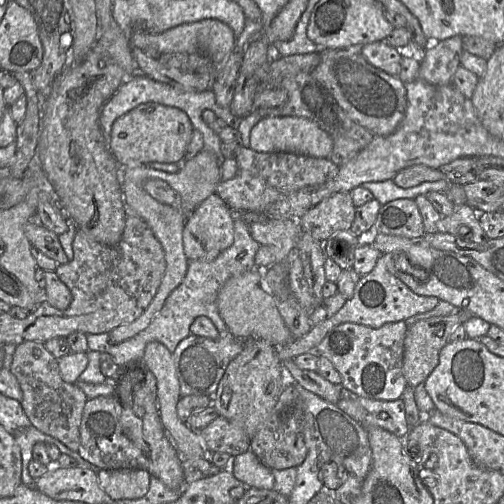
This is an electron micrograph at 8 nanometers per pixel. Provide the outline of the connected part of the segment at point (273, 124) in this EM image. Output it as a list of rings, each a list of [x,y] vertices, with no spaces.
[[[296,116],[264,117],[252,128],[249,147],[256,152],[287,152],[330,159],[333,140],[326,131],[308,119]]]

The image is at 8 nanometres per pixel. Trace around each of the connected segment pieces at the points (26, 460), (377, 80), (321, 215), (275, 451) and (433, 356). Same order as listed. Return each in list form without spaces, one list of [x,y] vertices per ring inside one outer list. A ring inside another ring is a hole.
[[[31,425],[28,428],[17,431],[14,434],[14,436],[21,450],[22,465],[23,465],[22,481],[25,485],[27,485],[28,465],[31,461],[33,461],[32,459],[33,448],[39,442],[56,445],[57,448],[61,451],[61,453],[67,454],[75,458],[76,461],[78,462],[78,465],[81,468],[88,468],[95,471],[96,473],[101,470],[100,468],[84,460],[77,452],[71,451],[60,441],[47,434],[44,434],[43,432],[35,428],[33,425]]]
[[[361,47],[322,50],[321,61],[312,76],[332,94],[350,119],[375,136],[388,136],[398,128],[404,118],[407,105],[406,84],[398,77],[370,64],[357,50]]]
[[[339,192],[322,200],[311,208],[301,219],[303,232],[324,242],[341,231],[350,231],[355,219],[352,196],[349,192]]]
[[[288,380],[272,414],[252,437],[250,450],[271,470],[283,470],[301,465],[308,456],[302,419],[303,406],[296,385]]]
[[[459,309],[458,312],[440,317],[432,317],[409,327],[404,341],[403,373],[407,383],[413,389],[423,384],[439,363],[442,348],[450,342],[453,330],[467,322],[474,315],[467,310]]]

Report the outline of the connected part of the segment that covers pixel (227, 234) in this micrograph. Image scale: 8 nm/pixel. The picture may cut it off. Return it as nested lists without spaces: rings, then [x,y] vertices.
[[[217,194],[201,202],[188,216],[182,234],[184,252],[189,261],[212,261],[234,242],[236,214]]]

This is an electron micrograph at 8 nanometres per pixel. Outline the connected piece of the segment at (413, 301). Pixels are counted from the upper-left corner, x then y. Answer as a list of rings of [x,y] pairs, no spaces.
[[[392,253],[382,255],[374,269],[362,276],[355,286],[353,296],[330,319],[313,326],[305,336],[294,339],[289,344],[277,347],[280,360],[295,359],[301,354],[314,352],[325,336],[336,326],[343,323],[357,323],[371,328],[380,328],[387,323],[405,321],[416,314],[434,309],[440,302],[435,296],[421,296],[415,294],[400,278],[392,274],[387,265]]]

